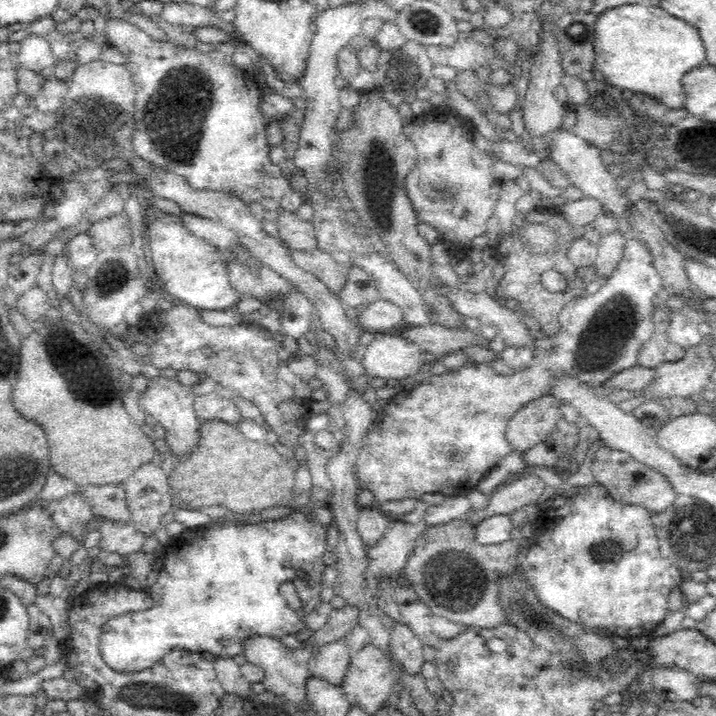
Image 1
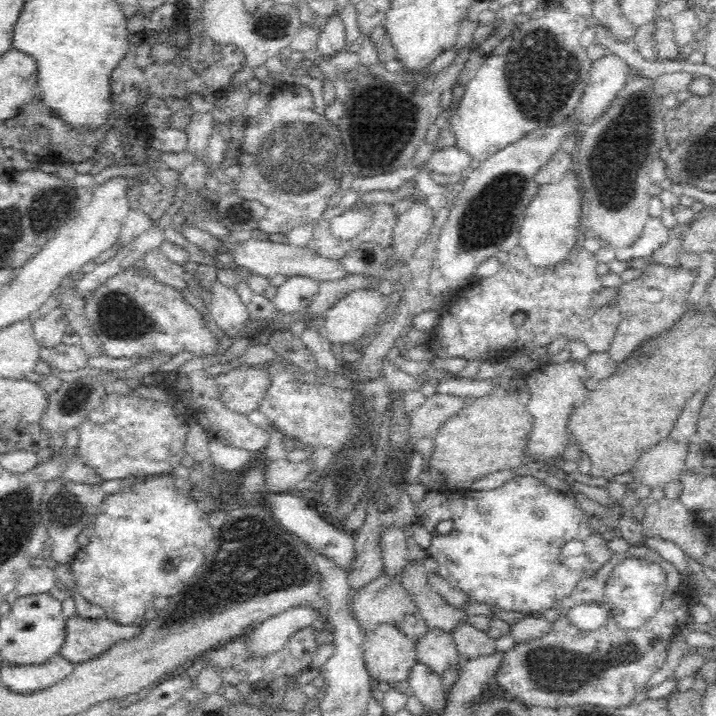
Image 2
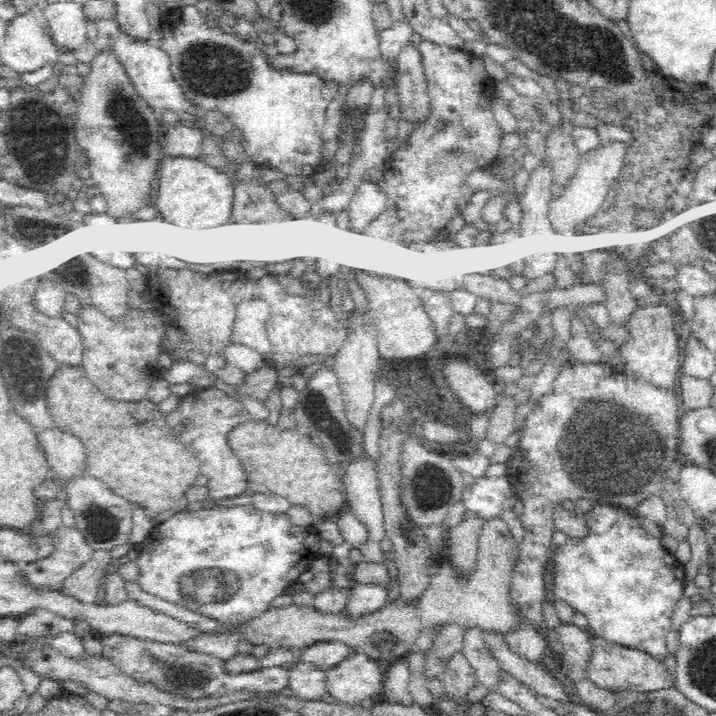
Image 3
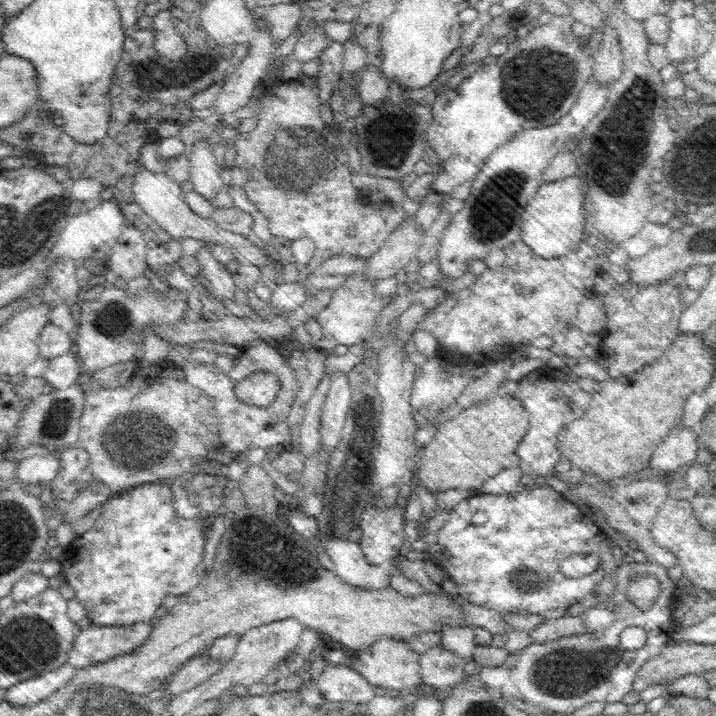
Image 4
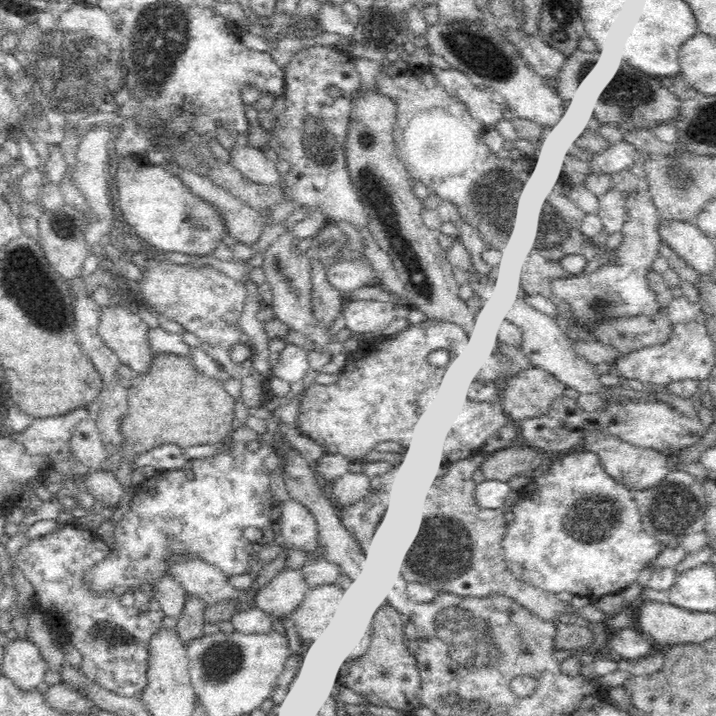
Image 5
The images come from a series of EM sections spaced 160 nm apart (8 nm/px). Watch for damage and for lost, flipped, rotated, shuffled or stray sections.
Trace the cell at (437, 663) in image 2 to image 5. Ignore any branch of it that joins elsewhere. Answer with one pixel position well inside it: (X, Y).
(282, 597)

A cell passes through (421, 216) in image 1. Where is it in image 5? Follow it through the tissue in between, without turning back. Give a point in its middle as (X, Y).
(440, 145)

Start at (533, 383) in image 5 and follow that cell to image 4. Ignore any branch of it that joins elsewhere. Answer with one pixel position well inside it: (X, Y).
(259, 390)

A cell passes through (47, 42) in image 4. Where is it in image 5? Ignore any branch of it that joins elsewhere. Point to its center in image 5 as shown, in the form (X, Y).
(644, 26)

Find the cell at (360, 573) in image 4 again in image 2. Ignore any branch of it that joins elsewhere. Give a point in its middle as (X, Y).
(291, 511)

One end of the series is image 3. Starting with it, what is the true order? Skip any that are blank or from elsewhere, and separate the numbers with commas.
3, 4, 2, 1, 5

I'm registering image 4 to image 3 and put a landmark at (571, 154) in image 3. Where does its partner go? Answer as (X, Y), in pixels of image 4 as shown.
(177, 170)

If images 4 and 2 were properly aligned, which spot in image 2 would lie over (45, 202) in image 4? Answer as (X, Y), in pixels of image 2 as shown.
(45, 202)

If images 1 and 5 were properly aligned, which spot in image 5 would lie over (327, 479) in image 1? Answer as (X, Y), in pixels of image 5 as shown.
(282, 427)

